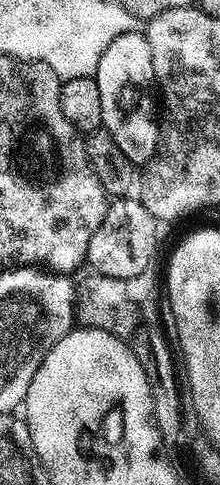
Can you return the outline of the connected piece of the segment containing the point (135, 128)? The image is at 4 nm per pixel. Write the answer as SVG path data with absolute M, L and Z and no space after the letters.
M141 32L122 33L115 37L98 59L96 64L96 87L98 103L102 105L100 124L103 132L109 133L125 160L133 166L143 167L156 156L162 134L158 124L158 101L154 96L154 59L150 59L150 43Z

